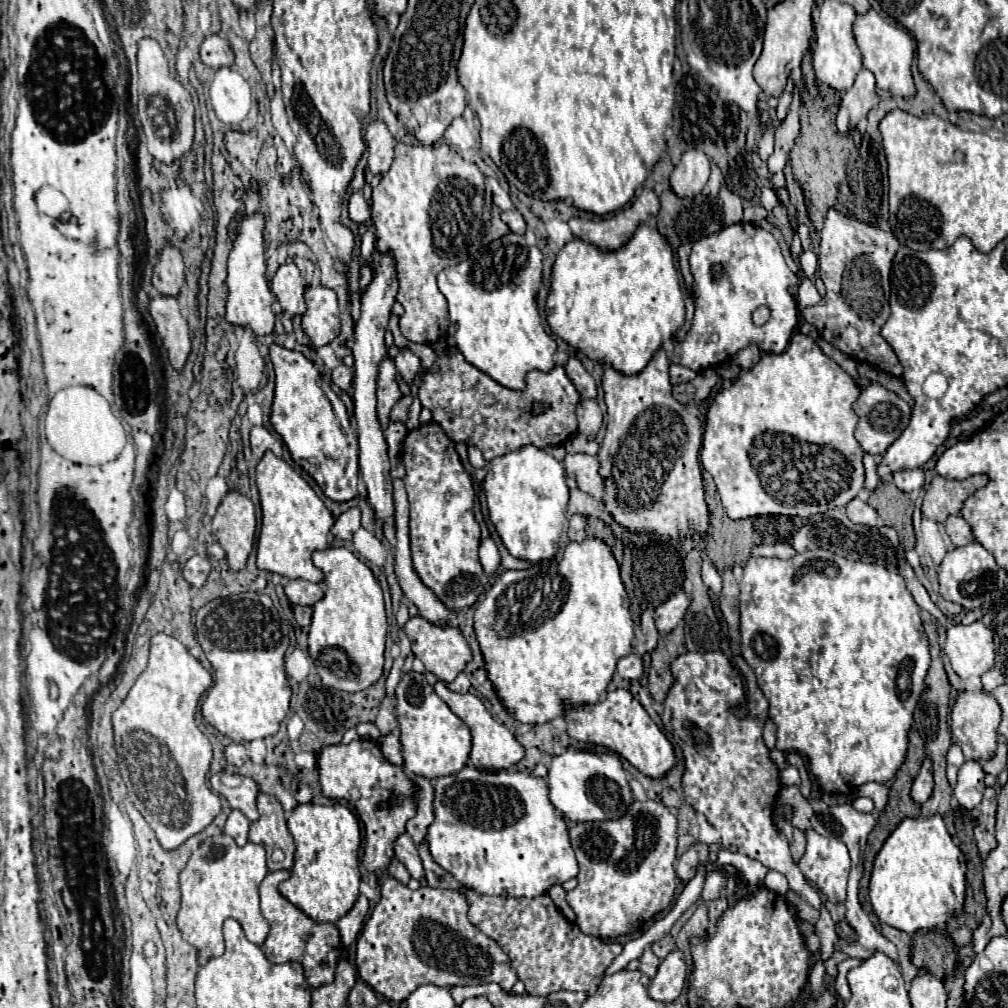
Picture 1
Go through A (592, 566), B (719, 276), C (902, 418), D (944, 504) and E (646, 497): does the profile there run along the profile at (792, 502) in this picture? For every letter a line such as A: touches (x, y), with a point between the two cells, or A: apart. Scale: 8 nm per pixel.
A: apart
B: touches (784, 348)
C: touches (857, 423)
D: apart
E: touches (700, 447)

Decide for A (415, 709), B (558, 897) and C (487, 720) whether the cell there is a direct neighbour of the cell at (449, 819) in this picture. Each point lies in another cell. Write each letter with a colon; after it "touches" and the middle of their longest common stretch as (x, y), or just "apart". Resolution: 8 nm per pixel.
A: touches (453, 773)
B: touches (552, 886)
C: touches (489, 768)

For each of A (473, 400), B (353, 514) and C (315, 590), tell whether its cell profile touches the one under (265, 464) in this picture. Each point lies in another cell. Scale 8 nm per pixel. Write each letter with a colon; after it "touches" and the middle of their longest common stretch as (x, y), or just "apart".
A: apart
B: touches (332, 526)
C: touches (304, 579)

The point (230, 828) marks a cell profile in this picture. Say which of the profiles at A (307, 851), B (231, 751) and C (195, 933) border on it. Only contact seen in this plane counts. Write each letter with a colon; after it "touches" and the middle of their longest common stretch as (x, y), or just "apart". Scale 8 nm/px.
A: apart
B: apart
C: touches (234, 839)

